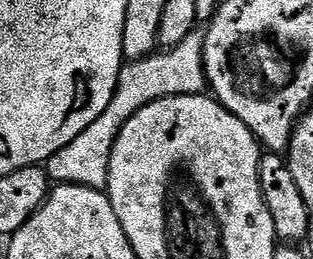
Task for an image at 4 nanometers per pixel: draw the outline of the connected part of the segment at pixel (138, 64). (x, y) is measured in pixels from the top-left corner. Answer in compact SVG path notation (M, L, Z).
M200 30L191 32L182 42L178 42L178 46L157 51L146 57L145 60L133 60L125 63L124 67L120 69L114 98L110 98L110 106L106 106L106 110L102 110L102 114L98 114L98 118L94 118L94 122L90 122L90 126L86 126L86 130L82 130L82 134L78 134L78 138L74 138L74 142L62 146L62 150L58 150L58 154L54 154L46 161L46 171L49 177L60 184L77 184L87 188L107 189L110 178L110 154L114 150L114 142L118 138L122 126L126 126L126 122L130 122L130 118L134 118L134 114L138 114L138 110L142 110L142 106L150 106L150 102L161 100L167 96L199 96L205 91L205 88L204 32Z

